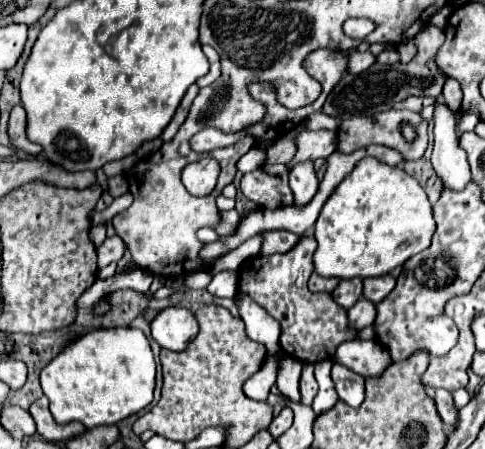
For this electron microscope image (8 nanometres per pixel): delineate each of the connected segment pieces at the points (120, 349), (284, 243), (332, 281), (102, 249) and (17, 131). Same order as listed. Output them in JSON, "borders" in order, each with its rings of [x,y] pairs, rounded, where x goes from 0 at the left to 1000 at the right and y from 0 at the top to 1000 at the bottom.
{"borders":[[[[204,731],[167,748],[159,762],[142,766],[126,788],[118,788],[97,820],[85,829],[85,864],[101,886],[101,913],[122,944],[146,935],[167,940],[175,953],[196,953],[212,944],[241,944],[245,935],[282,922],[315,895],[320,869],[320,802],[303,748],[282,731]]],[[[546,517],[542,526],[546,526],[546,535],[542,535],[538,566],[596,561],[621,535],[621,526],[608,526],[604,517]]],[[[645,606],[637,619],[637,646],[641,650],[687,650],[695,633],[699,633],[695,619],[666,619],[654,606]]],[[[245,526],[221,530],[208,548],[200,548],[200,570],[204,570],[204,597],[216,597],[229,584],[245,584],[258,566],[258,539]]],[[[31,236],[27,249],[23,249],[23,263],[19,263],[19,303],[23,303],[23,316],[31,330],[39,334],[52,334],[56,343],[85,343],[89,334],[80,330],[80,321],[68,321],[64,312],[56,312],[56,258],[52,258],[52,245],[47,236]]]]}

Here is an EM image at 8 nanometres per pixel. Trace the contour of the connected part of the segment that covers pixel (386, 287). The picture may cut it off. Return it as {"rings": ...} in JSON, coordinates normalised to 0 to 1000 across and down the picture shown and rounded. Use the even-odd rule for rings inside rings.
{"rings":[[[806,610],[794,615],[769,615],[748,624],[748,664],[765,673],[786,673],[806,646],[814,641],[814,619]]]}

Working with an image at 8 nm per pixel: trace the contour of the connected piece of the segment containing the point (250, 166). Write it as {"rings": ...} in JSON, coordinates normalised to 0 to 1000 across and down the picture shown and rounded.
{"rings":[[[520,327],[513,339],[493,354],[489,363],[491,381],[505,388],[540,372],[546,365],[548,345],[546,334]]]}

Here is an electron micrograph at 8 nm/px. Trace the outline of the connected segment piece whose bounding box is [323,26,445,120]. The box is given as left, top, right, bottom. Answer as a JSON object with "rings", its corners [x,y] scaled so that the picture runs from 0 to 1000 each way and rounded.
{"rings":[[[876,58],[864,80],[852,85],[860,102],[860,125],[843,143],[773,143],[744,165],[715,165],[674,214],[666,249],[691,263],[757,258],[810,241],[810,232],[831,227],[843,214],[909,214],[918,165],[901,151],[897,125],[913,98],[913,71],[897,58]]]}

